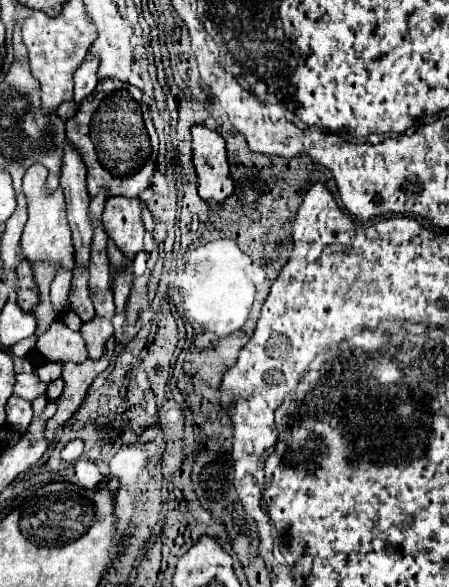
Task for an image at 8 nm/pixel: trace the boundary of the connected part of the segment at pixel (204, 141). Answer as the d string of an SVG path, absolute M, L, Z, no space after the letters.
M193 125L191 135L193 165L199 177L199 195L207 203L223 203L235 191L229 175L225 139L205 125Z

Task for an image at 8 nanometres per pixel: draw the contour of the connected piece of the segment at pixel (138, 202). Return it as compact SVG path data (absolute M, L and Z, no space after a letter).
M113 197L105 201L103 227L127 259L135 259L135 255L143 251L143 207L147 205L139 197Z

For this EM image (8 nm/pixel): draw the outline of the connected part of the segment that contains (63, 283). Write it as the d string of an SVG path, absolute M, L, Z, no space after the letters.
M57 269L56 276L50 285L50 299L59 314L69 307L68 293L72 280L72 272L64 269Z

